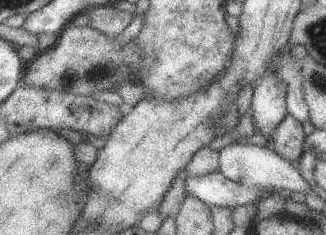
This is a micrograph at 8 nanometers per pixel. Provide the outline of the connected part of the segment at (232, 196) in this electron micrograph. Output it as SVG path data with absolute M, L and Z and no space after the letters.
M221 171L202 177L187 176L184 186L187 195L199 197L211 206L217 205L230 209L242 204L255 206L262 191L259 188L247 188L233 182L224 177Z

